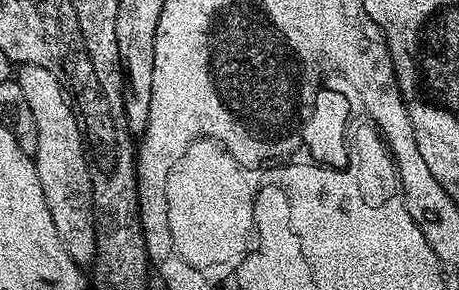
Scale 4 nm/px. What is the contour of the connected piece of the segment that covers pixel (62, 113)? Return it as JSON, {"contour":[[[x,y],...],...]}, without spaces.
{"contour":[[[24,65],[17,70],[16,80],[24,91],[24,96],[36,118],[36,151],[34,166],[36,175],[40,175],[40,187],[44,187],[44,203],[48,203],[48,211],[52,215],[52,223],[56,223],[56,235],[64,243],[68,255],[76,264],[89,266],[94,259],[96,249],[96,227],[94,226],[94,196],[92,195],[92,179],[90,178],[90,162],[86,159],[86,147],[82,139],[82,126],[78,123],[76,110],[62,84],[48,71],[48,67]]]}

